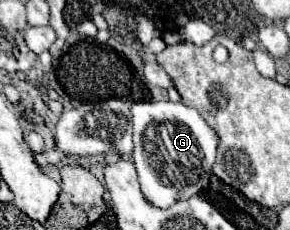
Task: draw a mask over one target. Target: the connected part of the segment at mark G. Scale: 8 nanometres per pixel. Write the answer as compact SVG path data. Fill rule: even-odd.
M169 99L133 103L131 115L135 143L133 161L145 199L155 207L165 209L179 199L199 195L209 185L217 151L217 133L195 109Z

